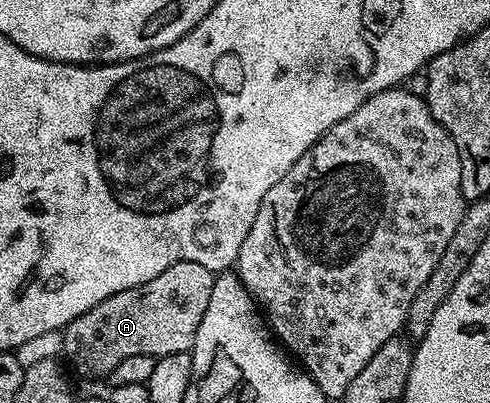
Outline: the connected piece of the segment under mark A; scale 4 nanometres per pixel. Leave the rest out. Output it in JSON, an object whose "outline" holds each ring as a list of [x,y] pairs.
{"outline":[[[180,261],[176,265],[168,265],[160,277],[152,277],[152,281],[144,281],[144,285],[136,285],[132,289],[124,289],[88,309],[88,313],[80,313],[76,321],[69,323],[62,331],[62,355],[65,362],[82,375],[91,375],[98,379],[108,377],[120,361],[137,355],[155,357],[189,352],[196,341],[196,329],[200,329],[200,320],[204,318],[204,309],[208,309],[208,301],[212,298],[212,285],[215,272],[204,269],[196,261]]]}

